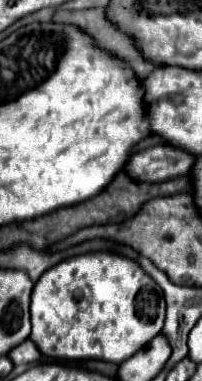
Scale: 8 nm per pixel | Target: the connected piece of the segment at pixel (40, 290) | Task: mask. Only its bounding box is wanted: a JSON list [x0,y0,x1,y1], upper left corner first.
[31,250,165,364]

